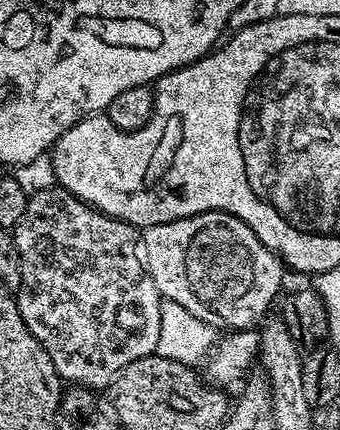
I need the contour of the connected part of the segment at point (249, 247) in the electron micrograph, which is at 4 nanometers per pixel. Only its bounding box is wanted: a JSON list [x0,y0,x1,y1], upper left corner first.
[142,211,286,331]

